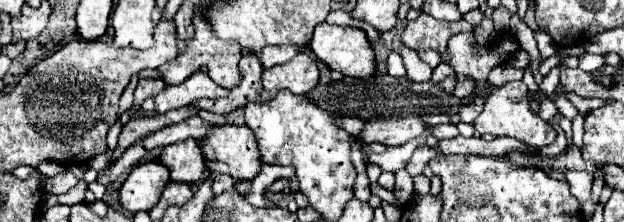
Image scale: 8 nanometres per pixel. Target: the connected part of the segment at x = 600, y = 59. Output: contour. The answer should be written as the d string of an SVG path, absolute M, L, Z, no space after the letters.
M582 54L580 56L580 68L584 72L594 72L594 70L598 70L602 66L606 66L606 54L602 54L602 56L598 56L598 54Z

